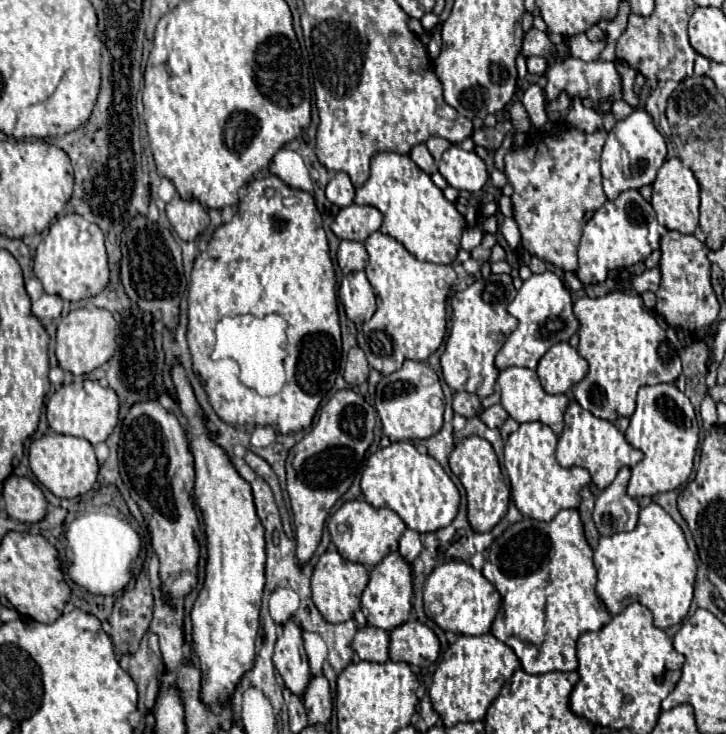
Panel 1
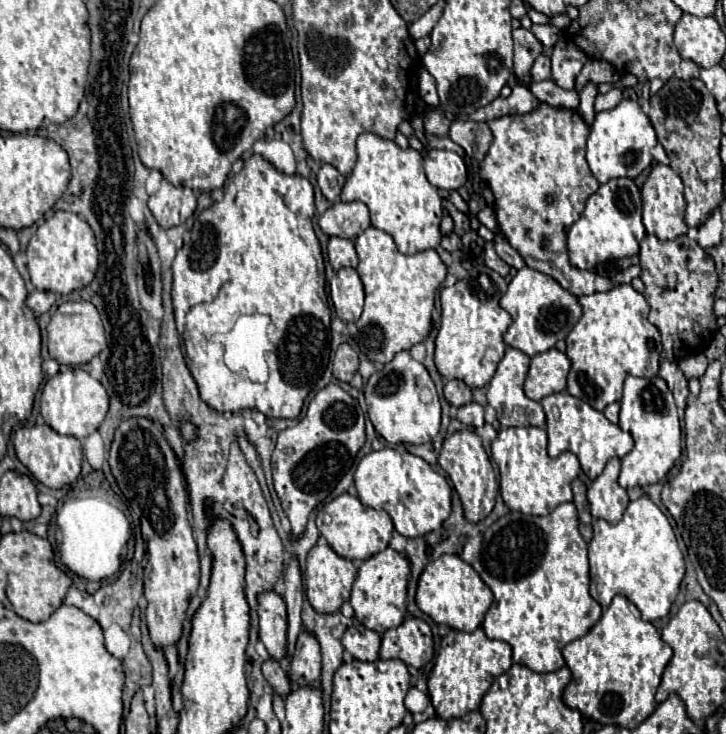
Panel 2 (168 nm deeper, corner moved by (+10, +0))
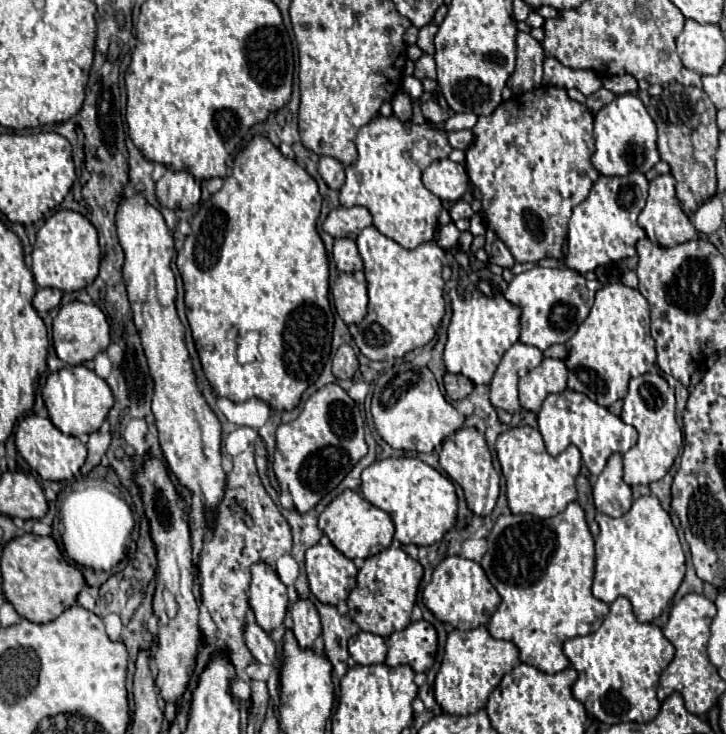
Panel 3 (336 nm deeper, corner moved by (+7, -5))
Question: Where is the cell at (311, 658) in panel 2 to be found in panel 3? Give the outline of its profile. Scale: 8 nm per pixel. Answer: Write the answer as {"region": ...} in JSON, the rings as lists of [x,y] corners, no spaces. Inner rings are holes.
{"region":[[[299,600],[289,610],[293,622],[293,634],[301,648],[313,648],[315,640],[321,636],[321,622],[315,606],[309,600]]]}

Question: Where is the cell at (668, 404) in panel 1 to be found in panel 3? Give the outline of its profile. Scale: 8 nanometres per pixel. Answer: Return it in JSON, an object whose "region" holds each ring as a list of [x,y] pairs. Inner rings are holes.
{"region":[[[649,372],[633,378],[629,382],[629,392],[623,400],[621,420],[625,424],[635,426],[635,430],[639,432],[637,444],[623,454],[623,464],[625,464],[623,480],[629,486],[651,484],[661,480],[667,474],[667,470],[673,466],[679,448],[683,444],[683,434],[675,420],[675,394],[669,388],[667,380],[657,372]]]}

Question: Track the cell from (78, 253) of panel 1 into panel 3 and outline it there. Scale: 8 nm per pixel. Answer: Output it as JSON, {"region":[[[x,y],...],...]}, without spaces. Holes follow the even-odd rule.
{"region":[[[59,210],[37,232],[31,256],[33,256],[31,272],[39,288],[57,288],[61,292],[75,292],[87,288],[99,272],[101,254],[97,230],[85,216],[73,210]]]}

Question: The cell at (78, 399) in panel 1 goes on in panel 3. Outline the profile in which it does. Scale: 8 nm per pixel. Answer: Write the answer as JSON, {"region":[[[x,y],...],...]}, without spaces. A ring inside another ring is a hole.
{"region":[[[85,366],[81,368],[83,376],[77,378],[77,374],[73,370],[59,370],[49,374],[45,388],[43,388],[43,400],[49,412],[49,420],[63,432],[69,436],[81,436],[81,434],[93,434],[101,428],[109,408],[113,406],[113,394],[109,384],[95,376],[95,372],[87,370]]]}

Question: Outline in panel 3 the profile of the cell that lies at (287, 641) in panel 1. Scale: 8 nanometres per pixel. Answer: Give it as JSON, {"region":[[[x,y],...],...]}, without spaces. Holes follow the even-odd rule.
{"region":[[[255,564],[251,570],[253,576],[249,586],[249,604],[257,624],[261,624],[261,628],[271,634],[275,628],[283,626],[285,614],[289,610],[287,588],[267,564]]]}

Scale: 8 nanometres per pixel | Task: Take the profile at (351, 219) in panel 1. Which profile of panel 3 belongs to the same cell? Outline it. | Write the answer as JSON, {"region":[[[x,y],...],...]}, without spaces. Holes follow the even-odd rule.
{"region":[[[363,206],[335,208],[323,222],[323,230],[333,238],[357,238],[367,226],[371,226],[371,214]]]}

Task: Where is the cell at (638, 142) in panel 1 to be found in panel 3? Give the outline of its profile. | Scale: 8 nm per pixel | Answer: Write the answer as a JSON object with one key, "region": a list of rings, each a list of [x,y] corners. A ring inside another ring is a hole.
{"region":[[[621,94],[595,114],[595,154],[591,162],[603,176],[627,176],[629,172],[649,172],[659,162],[657,128],[635,94]]]}

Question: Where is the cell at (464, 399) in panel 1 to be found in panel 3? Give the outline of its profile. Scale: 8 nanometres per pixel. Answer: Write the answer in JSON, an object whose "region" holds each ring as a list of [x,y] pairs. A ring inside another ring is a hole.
{"region":[[[445,374],[445,392],[451,400],[463,400],[469,396],[469,392],[473,392],[473,382],[467,380],[465,376],[459,374]]]}

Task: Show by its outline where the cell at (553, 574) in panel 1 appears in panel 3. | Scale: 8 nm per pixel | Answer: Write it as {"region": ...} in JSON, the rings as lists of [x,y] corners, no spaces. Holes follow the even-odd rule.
{"region":[[[571,502],[561,514],[547,520],[531,514],[499,516],[487,536],[487,544],[489,548],[481,560],[481,568],[501,596],[501,604],[487,624],[489,634],[497,640],[513,642],[519,648],[519,660],[545,674],[557,674],[565,670],[569,666],[569,660],[563,654],[565,640],[597,632],[609,614],[609,606],[591,594],[595,574],[595,548],[583,508],[577,502]]]}

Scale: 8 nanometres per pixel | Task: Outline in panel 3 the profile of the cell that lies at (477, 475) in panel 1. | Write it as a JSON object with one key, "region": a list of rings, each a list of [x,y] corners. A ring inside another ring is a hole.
{"region":[[[475,428],[457,430],[449,440],[443,442],[443,450],[439,454],[439,464],[449,474],[449,478],[455,480],[463,488],[469,510],[475,512],[477,516],[489,516],[491,510],[495,508],[495,502],[499,496],[499,474],[493,468],[491,454],[489,454],[483,434],[477,432]]]}

